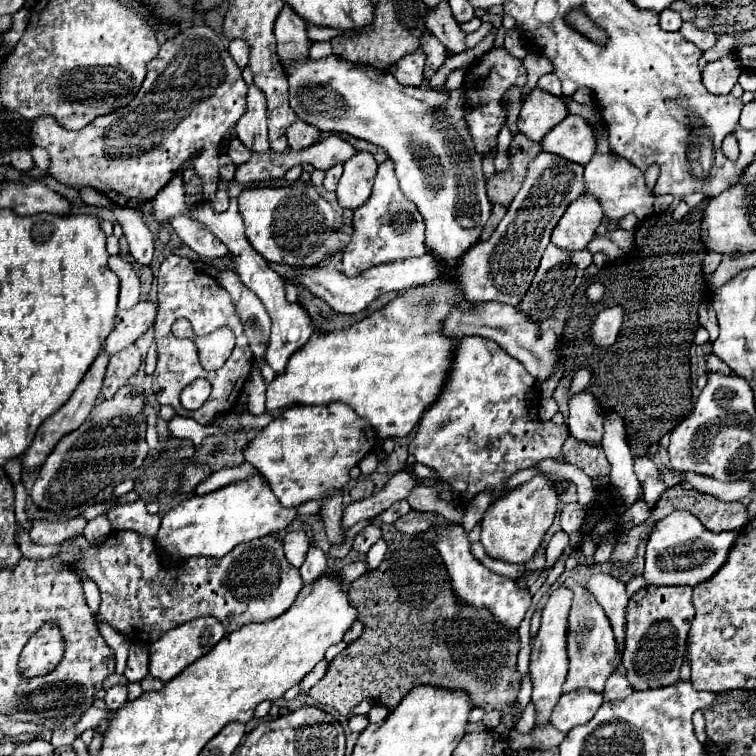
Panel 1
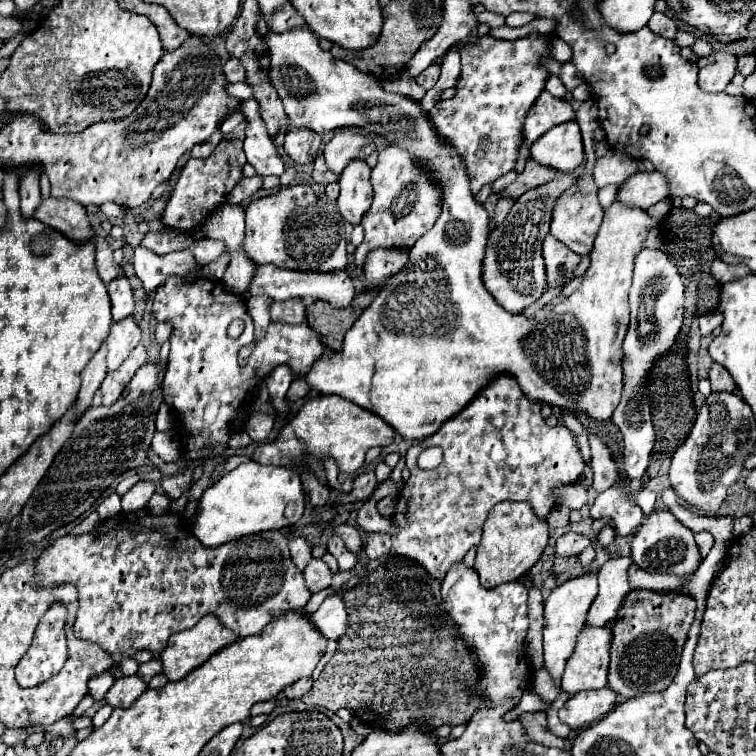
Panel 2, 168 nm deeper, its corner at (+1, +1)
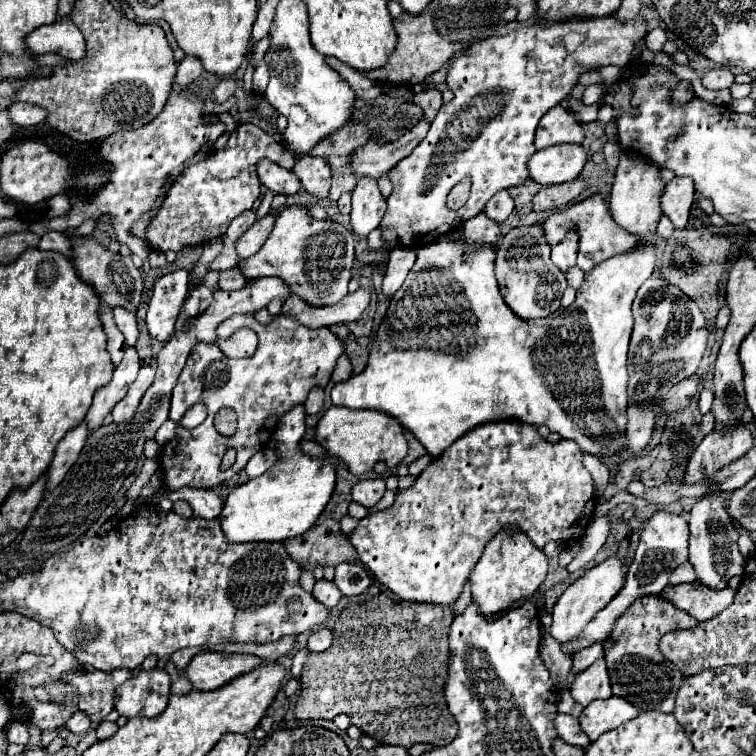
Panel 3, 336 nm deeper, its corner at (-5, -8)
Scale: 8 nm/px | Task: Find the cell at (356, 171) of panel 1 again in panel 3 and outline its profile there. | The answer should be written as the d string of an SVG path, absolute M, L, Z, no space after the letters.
M361 177L353 191L353 209L351 209L351 225L353 233L359 237L369 235L379 227L387 209L387 201L383 199L377 181L369 177Z

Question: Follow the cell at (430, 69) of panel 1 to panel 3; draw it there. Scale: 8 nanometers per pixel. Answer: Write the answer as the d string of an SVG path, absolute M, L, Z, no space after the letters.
M427 89L427 91L415 93L413 101L423 109L425 121L429 121L429 123L435 119L439 107L443 105L443 101L441 101L441 91L437 91L437 89Z

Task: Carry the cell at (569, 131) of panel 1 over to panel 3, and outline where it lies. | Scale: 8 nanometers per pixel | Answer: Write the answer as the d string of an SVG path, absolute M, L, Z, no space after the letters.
M553 145L535 151L527 161L529 177L539 185L559 185L579 177L587 161L583 145Z

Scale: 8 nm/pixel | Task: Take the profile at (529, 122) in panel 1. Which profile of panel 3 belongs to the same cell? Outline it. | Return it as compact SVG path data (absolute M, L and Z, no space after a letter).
M557 105L553 107L553 111L547 111L541 117L535 133L535 147L545 149L561 143L583 143L583 139L585 135L581 123L573 117L571 111Z

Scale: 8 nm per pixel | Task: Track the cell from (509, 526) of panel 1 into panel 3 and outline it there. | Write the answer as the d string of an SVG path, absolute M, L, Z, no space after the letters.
M505 527L501 535L493 537L487 543L481 559L471 571L469 583L471 583L473 603L479 607L479 613L485 617L499 615L503 611L509 611L517 601L531 597L543 585L545 575L547 575L545 553L537 551L533 543L529 543L529 537L519 535L519 531L513 531L513 527Z

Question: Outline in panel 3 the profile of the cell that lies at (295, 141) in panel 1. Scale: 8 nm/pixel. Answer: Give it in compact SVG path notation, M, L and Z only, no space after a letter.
M301 157L293 167L293 173L301 181L303 189L319 199L329 197L331 169L325 157Z

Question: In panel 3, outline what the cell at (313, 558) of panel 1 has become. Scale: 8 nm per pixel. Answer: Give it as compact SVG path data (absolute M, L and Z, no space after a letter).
M325 579L317 581L315 583L315 589L311 593L313 593L313 597L319 603L323 603L329 609L333 609L339 603L339 599L341 599L341 591L337 589L337 585L333 581L325 581Z

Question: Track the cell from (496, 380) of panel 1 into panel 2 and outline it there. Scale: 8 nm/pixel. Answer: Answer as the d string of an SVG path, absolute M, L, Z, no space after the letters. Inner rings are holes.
M497 374L497 378L493 376L487 386L459 414L443 422L435 434L415 442L407 450L405 460L407 468L411 470L411 478L405 482L401 496L397 498L393 520L399 526L399 532L393 536L369 534L365 540L365 554L367 558L379 558L383 554L409 556L423 564L425 570L429 570L429 574L439 580L443 580L451 564L463 560L471 546L479 544L483 522L487 520L495 504L503 500L527 500L531 502L531 506L535 506L535 514L539 518L547 518L547 514L555 506L551 490L559 484L577 482L585 466L569 428L565 424L547 426L545 418L541 416L541 404L529 400L511 374ZM429 446L439 446L443 450L443 462L435 470L425 472L417 466L417 456Z

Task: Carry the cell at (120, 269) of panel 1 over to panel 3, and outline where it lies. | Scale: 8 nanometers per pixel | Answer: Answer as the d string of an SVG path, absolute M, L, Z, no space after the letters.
M123 307L113 309L113 315L115 315L115 325L117 325L117 327L119 327L119 331L123 333L123 337L125 337L125 341L127 341L127 345L129 345L129 347L133 347L133 345L135 345L135 341L137 341L137 335L139 335L135 315L133 315L133 313L129 313L129 311L125 311Z

